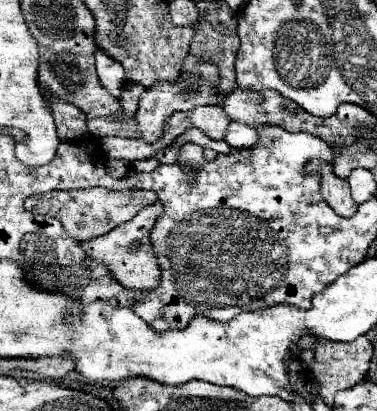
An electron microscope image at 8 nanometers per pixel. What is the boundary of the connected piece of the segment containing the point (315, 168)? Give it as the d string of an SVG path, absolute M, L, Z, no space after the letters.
M312 160L304 166L304 172L306 174L320 174L320 188L322 188L322 194L324 200L340 214L340 216L354 216L356 214L356 204L352 202L352 196L350 196L350 190L348 190L348 182L346 180L340 180L336 174L334 174L334 168L330 164L326 164L324 160Z

